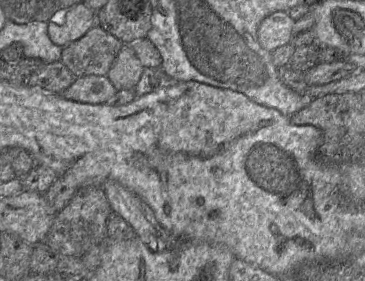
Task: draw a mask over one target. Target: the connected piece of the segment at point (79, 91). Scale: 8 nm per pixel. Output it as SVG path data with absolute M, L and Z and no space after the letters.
M107 76L78 77L61 95L67 100L87 104L105 104L118 92Z

